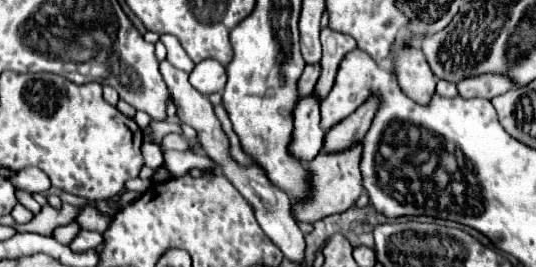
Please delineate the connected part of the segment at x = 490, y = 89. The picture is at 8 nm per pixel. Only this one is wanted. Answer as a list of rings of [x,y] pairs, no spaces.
[[[485,75],[485,77],[471,77],[465,81],[457,83],[459,95],[465,99],[471,97],[483,97],[483,99],[493,99],[509,89],[513,89],[515,85],[507,79],[507,77],[497,77],[497,75]]]

